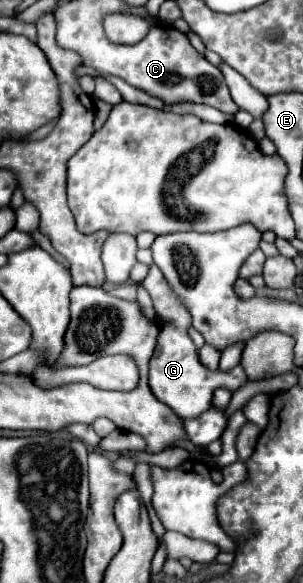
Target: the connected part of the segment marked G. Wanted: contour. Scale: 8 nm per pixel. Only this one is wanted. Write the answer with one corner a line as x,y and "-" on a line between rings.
155,264
151,266
149,276
143,280
143,286
149,292
159,318
165,322
165,326
159,332
153,358
149,362
149,386
155,398
167,404
179,418
195,418
203,410
211,408
211,396
215,388
225,387
233,392
247,382
247,376
241,364
229,372
221,372
221,370
211,372
199,362
197,348
187,334
187,328
191,326
191,314
183,306
179,296
171,290
171,286
167,284
167,280
163,278
161,270

